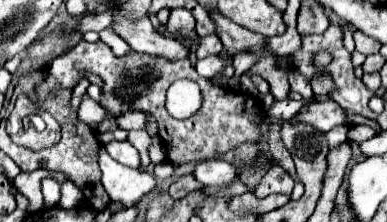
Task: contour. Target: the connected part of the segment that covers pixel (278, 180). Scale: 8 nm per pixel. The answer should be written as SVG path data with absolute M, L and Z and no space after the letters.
M273 164L269 172L261 178L261 182L255 186L255 196L265 198L269 194L291 194L293 190L293 178L287 170L283 170L279 164Z

